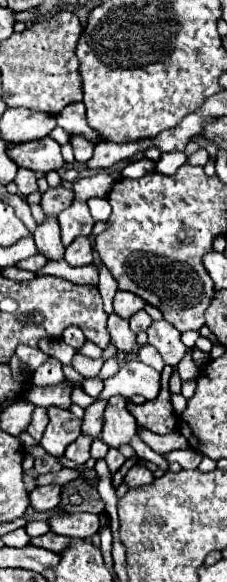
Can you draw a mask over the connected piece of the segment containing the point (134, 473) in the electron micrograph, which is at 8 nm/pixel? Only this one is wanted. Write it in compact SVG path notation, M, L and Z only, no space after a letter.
M136 464L136 466L132 466L132 468L128 470L128 474L126 474L126 478L124 478L124 484L126 484L128 488L142 488L142 486L148 486L152 480L154 480L152 472L150 472L146 466Z

